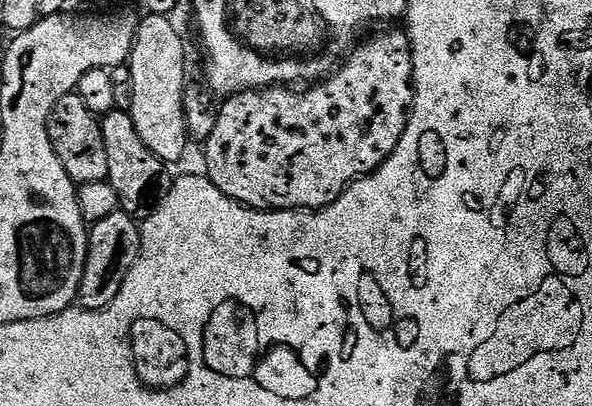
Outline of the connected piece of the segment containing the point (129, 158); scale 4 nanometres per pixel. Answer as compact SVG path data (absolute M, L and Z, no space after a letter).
M113 110L100 119L103 132L103 144L107 148L108 182L115 188L115 196L119 196L119 208L124 214L144 220L152 214L154 208L161 203L165 193L169 191L170 183L165 182L167 163L159 160L135 129L135 120L127 110Z

